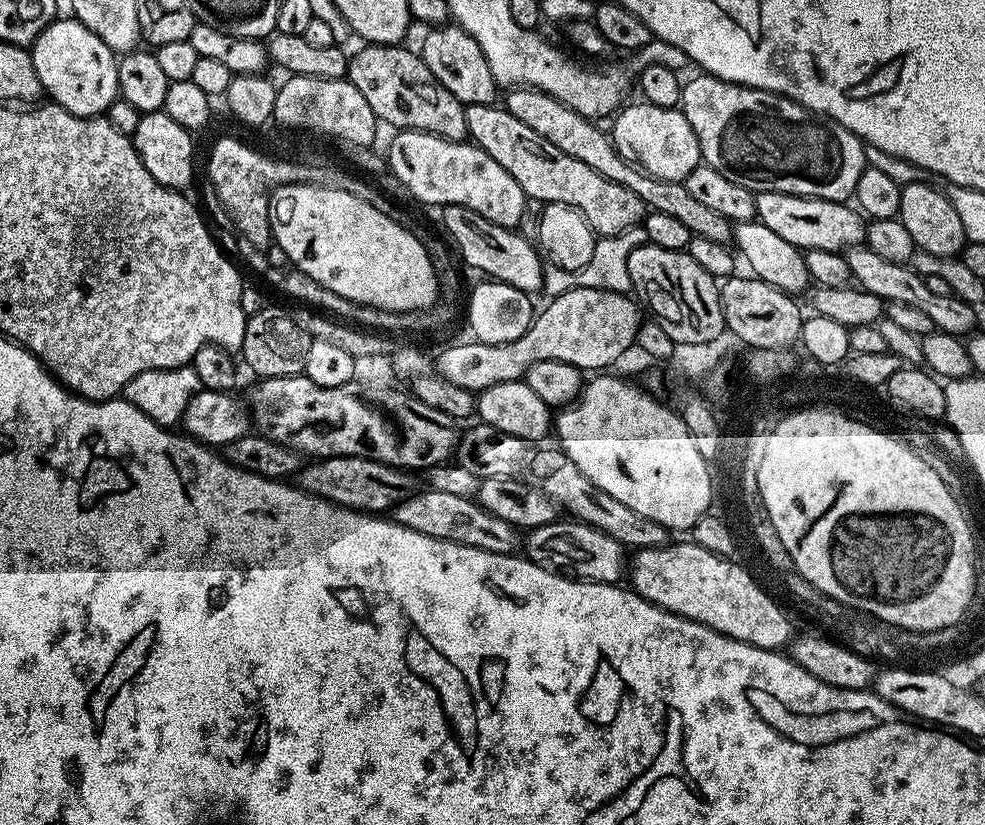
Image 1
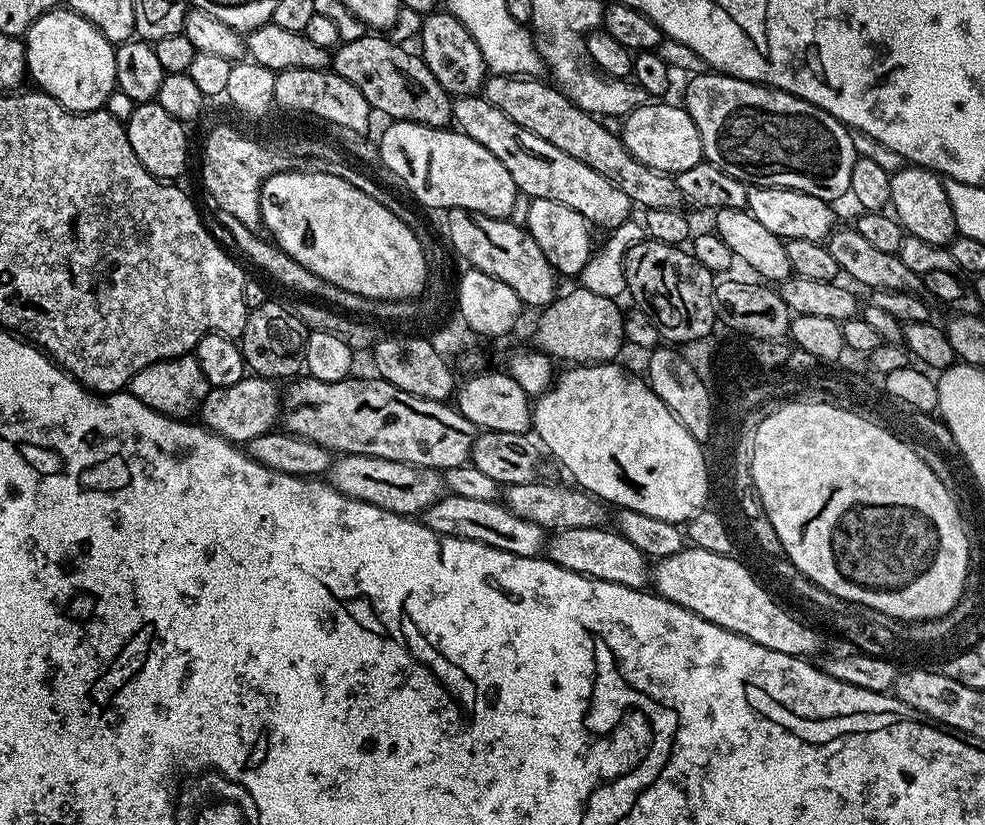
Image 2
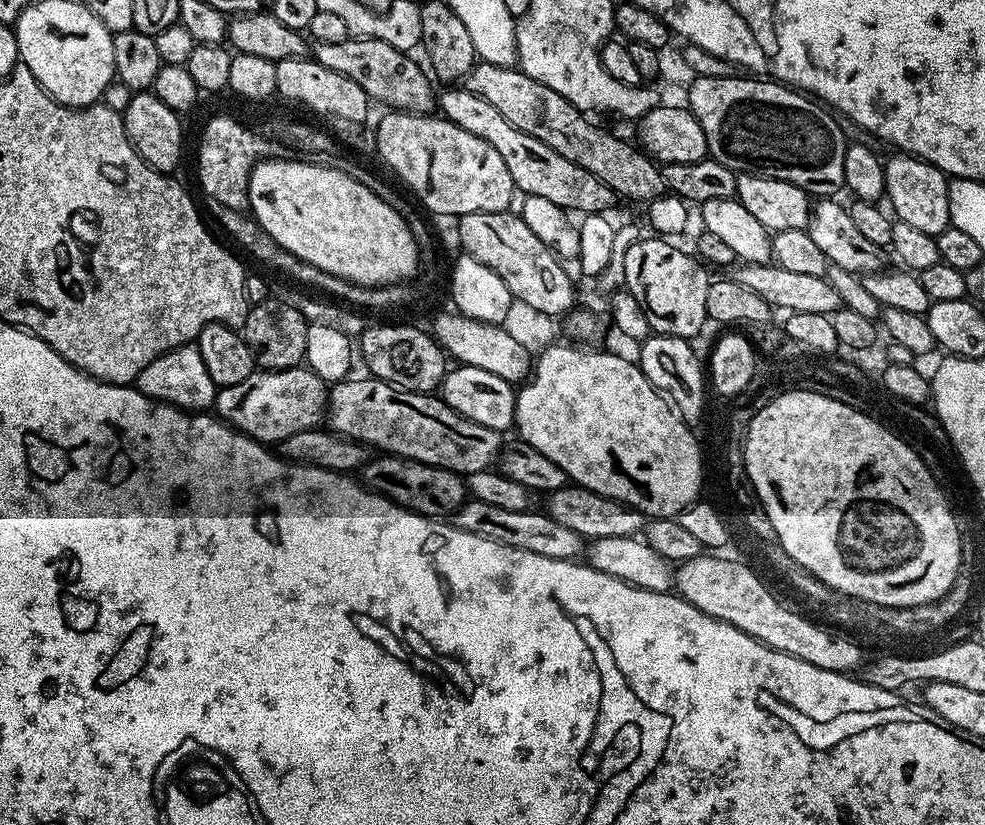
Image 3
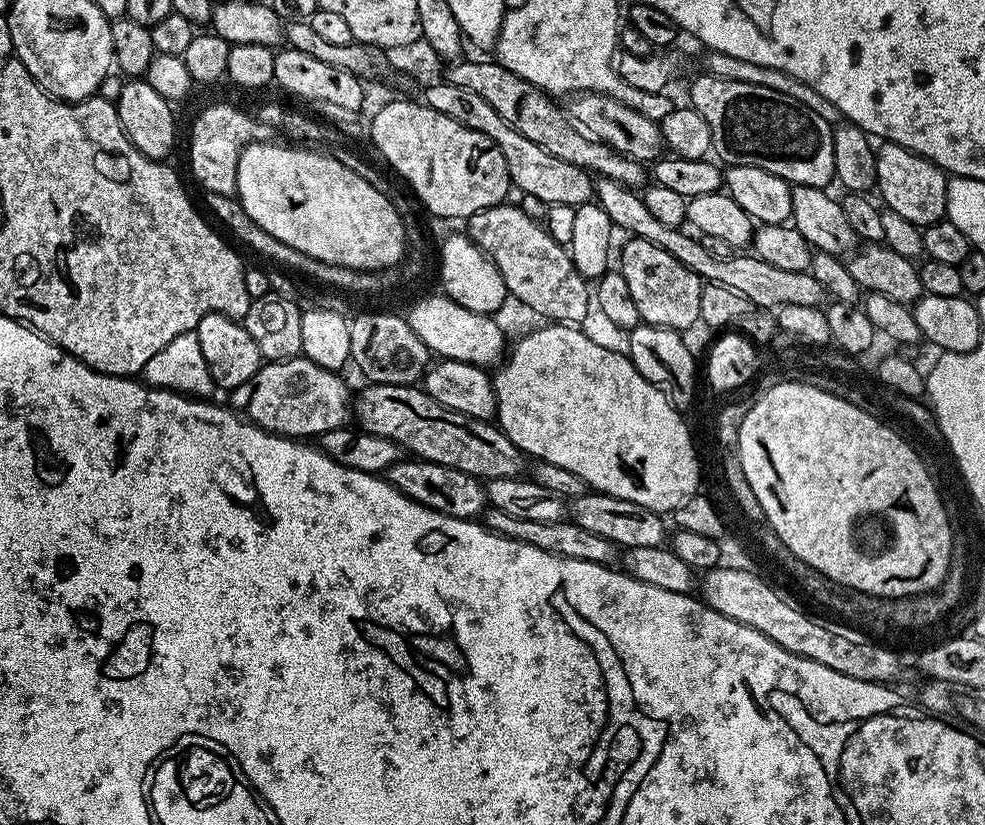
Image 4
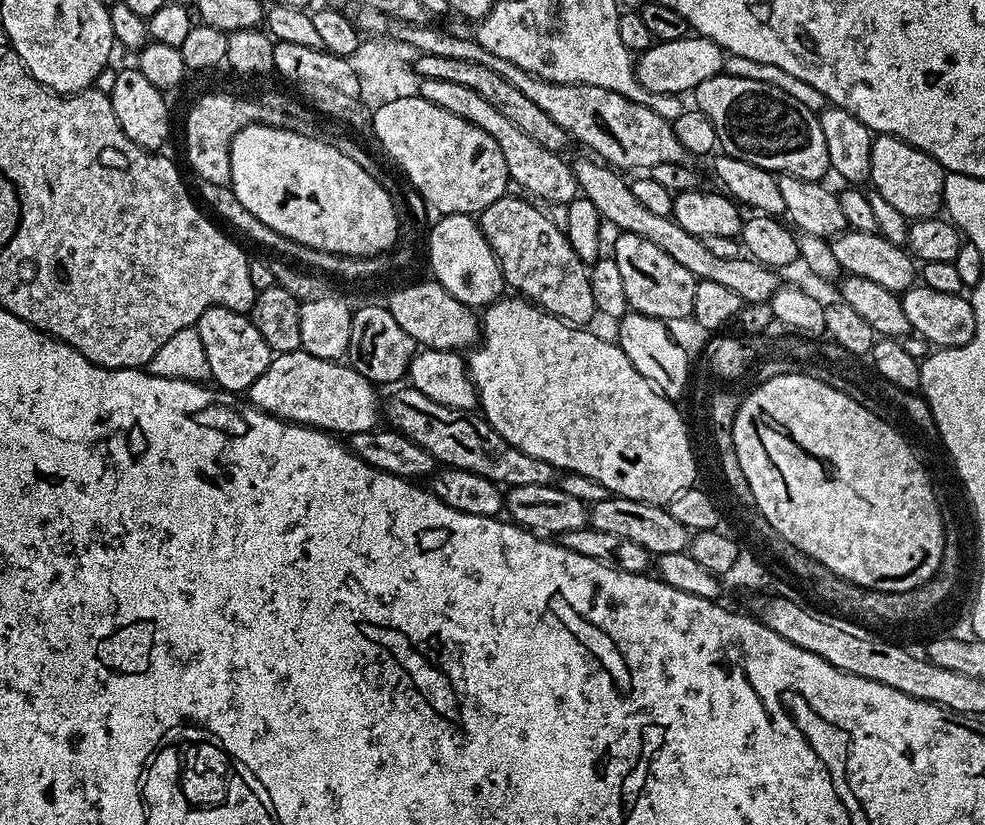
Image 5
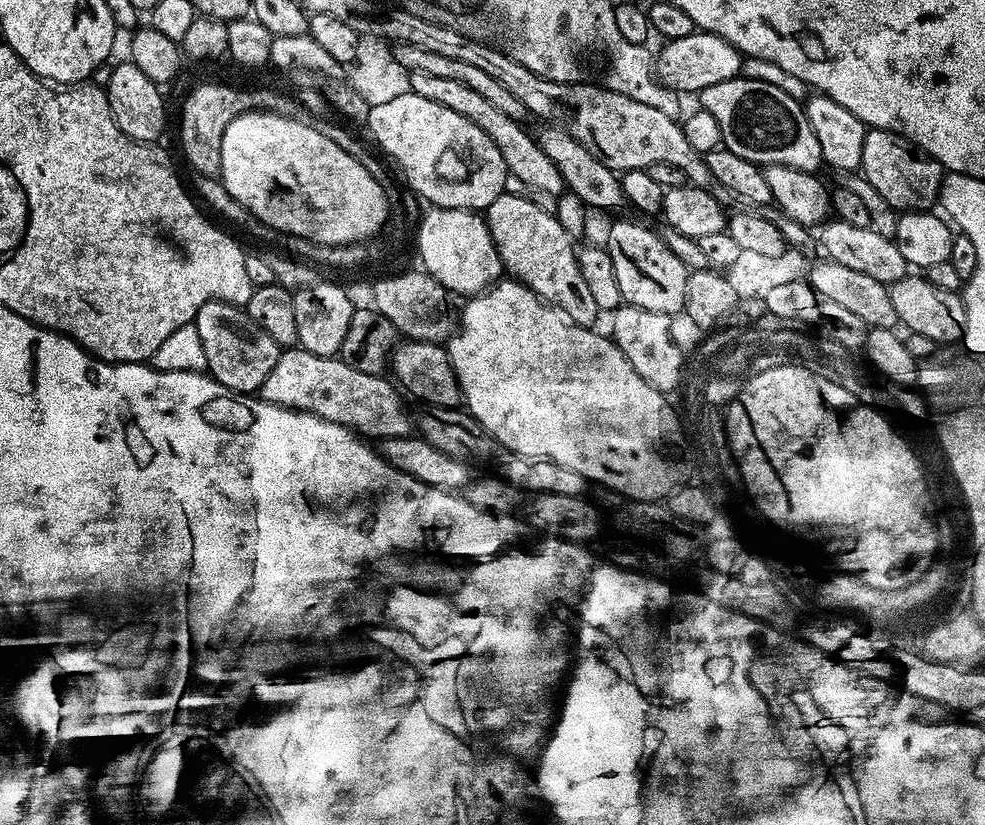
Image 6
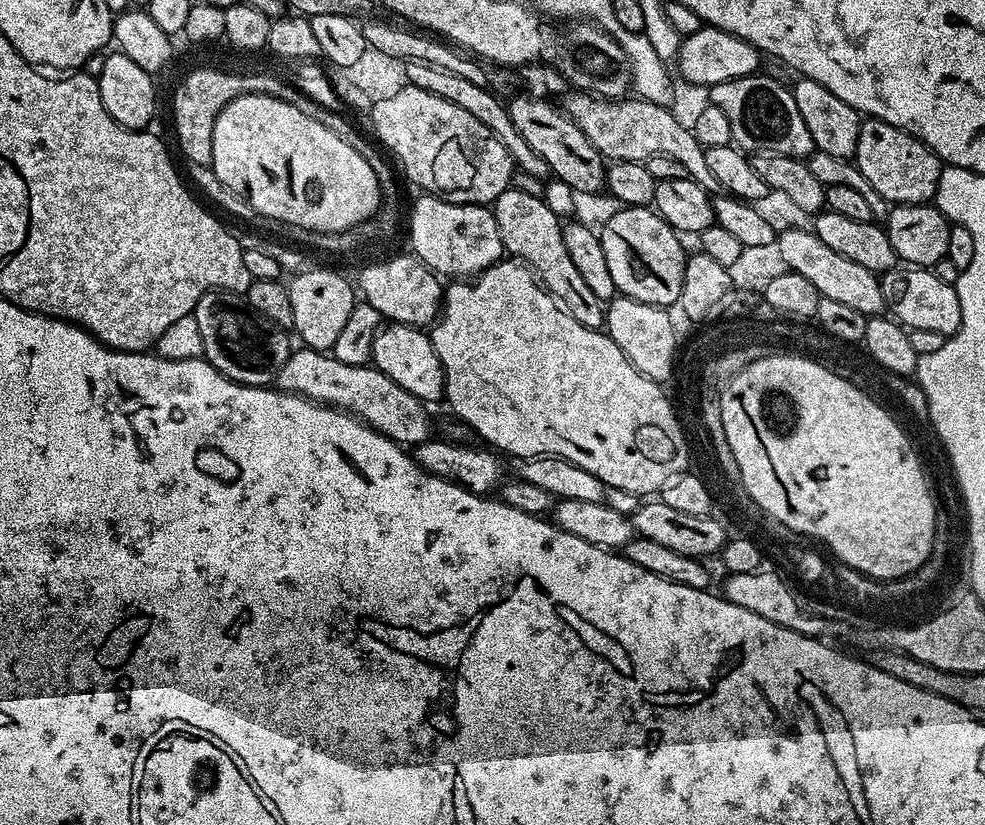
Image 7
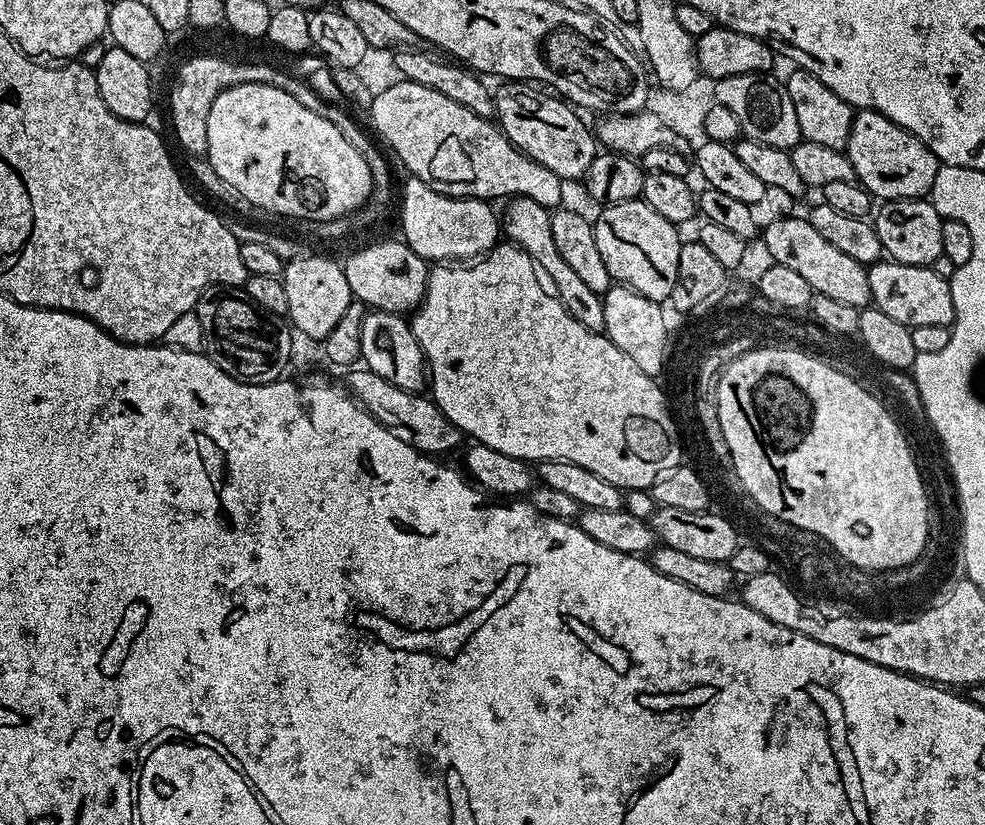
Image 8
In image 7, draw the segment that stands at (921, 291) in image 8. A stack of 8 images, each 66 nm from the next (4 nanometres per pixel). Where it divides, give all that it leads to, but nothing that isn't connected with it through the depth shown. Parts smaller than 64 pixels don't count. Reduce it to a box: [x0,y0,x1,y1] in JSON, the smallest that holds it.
[880,266,962,338]

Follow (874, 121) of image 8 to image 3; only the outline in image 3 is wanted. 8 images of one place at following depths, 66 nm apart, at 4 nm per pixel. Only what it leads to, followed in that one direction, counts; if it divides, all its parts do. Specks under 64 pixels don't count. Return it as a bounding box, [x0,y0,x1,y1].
[884,154,952,237]

